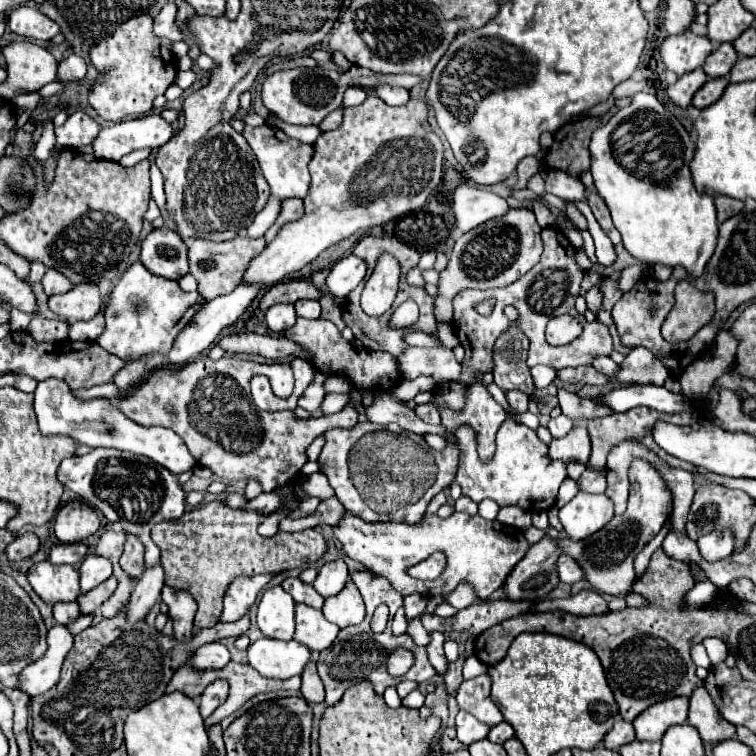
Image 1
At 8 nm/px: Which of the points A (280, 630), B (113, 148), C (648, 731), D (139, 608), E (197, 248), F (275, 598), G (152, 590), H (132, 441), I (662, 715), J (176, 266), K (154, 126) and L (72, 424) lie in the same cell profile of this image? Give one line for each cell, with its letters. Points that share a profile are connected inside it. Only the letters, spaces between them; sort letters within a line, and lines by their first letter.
A F
B K
C I
D G
E
H L
J

